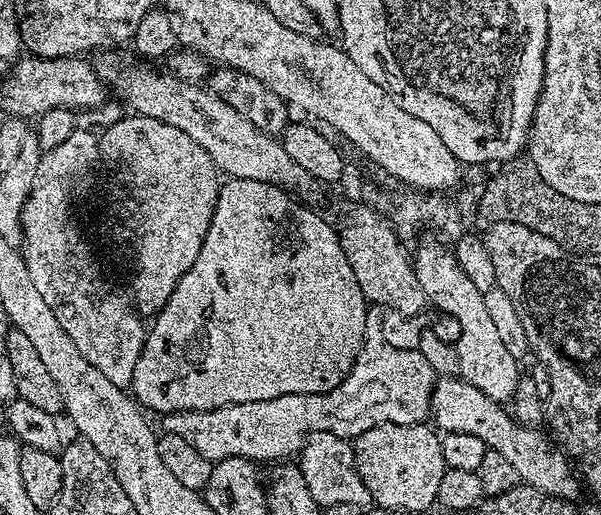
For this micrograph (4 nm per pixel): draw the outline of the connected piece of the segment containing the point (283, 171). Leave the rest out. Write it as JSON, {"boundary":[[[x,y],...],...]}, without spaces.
{"boundary":[[[106,54],[95,62],[99,77],[110,87],[115,86],[122,98],[133,108],[134,113],[173,124],[187,136],[197,140],[205,152],[215,161],[215,167],[227,178],[248,178],[271,182],[288,192],[303,190],[312,185],[313,179],[289,152],[285,152],[278,137],[266,134],[254,127],[241,112],[217,97],[208,87],[196,81],[183,80],[170,72],[157,72],[147,66],[133,66],[130,70],[124,64]]]}

